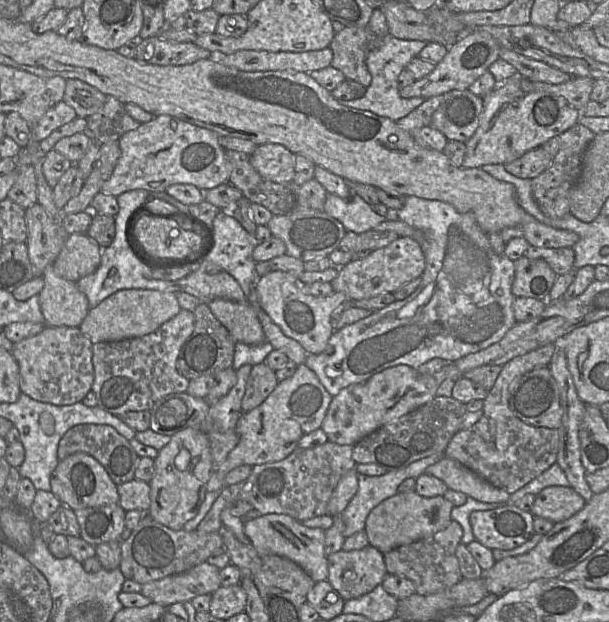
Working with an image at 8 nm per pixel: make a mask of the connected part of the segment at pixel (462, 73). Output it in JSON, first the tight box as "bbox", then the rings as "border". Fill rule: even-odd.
{"bbox":[399,31,500,99],"border":[[[471,31],[448,48],[445,57],[436,64],[430,74],[399,89],[399,94],[402,98],[428,99],[452,91],[468,90],[469,86],[484,74],[494,61],[499,59],[499,50],[500,45],[488,33]]]}

